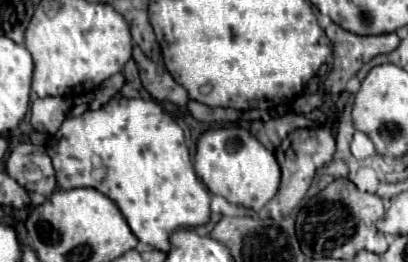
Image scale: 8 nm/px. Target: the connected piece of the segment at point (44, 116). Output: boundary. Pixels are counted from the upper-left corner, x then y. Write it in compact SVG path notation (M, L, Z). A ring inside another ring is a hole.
M38 98L32 102L32 126L38 132L54 134L64 122L68 110L72 108L72 100L66 98Z

